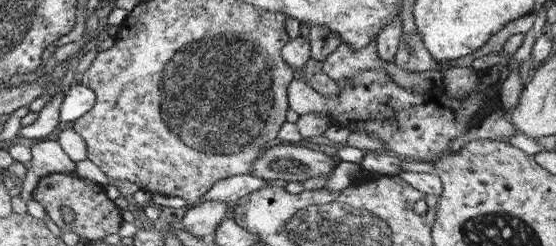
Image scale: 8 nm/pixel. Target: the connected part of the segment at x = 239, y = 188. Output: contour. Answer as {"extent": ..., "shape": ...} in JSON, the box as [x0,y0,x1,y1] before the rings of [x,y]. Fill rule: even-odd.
{"extent":[198,173,270,203],"shape":[[[252,173],[243,175],[234,175],[226,177],[224,180],[217,181],[198,203],[207,200],[225,200],[225,202],[236,201],[249,193],[253,193],[255,189],[261,189],[265,185],[270,185],[269,182],[259,176],[255,177]]]}

